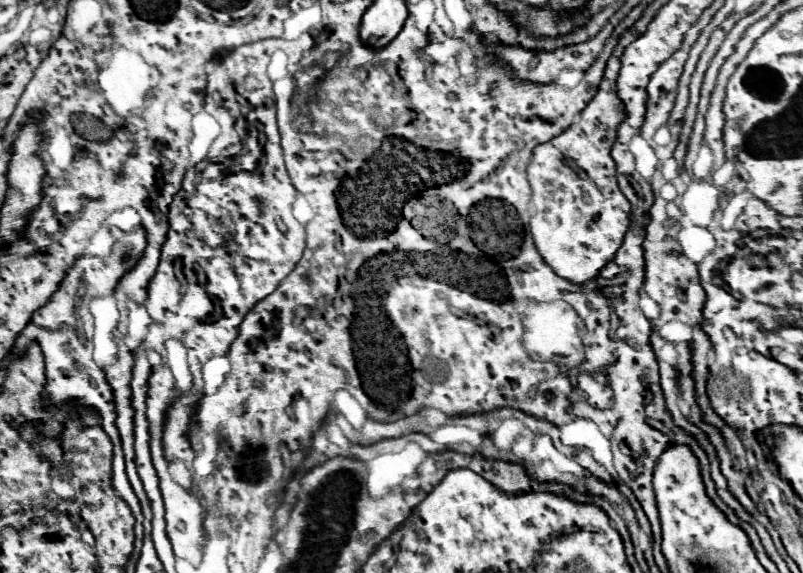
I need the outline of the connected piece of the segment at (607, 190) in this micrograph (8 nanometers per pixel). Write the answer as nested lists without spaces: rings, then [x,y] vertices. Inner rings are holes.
[[[608,60],[598,94],[582,110],[580,120],[560,136],[538,146],[528,164],[528,182],[536,208],[530,220],[534,244],[552,270],[574,284],[584,284],[598,276],[614,258],[630,226],[630,202],[618,188],[616,164],[610,156],[618,126],[626,118],[622,100],[616,94],[618,70],[620,64]],[[568,162],[578,162],[586,176],[578,176],[580,170],[574,170]]]

